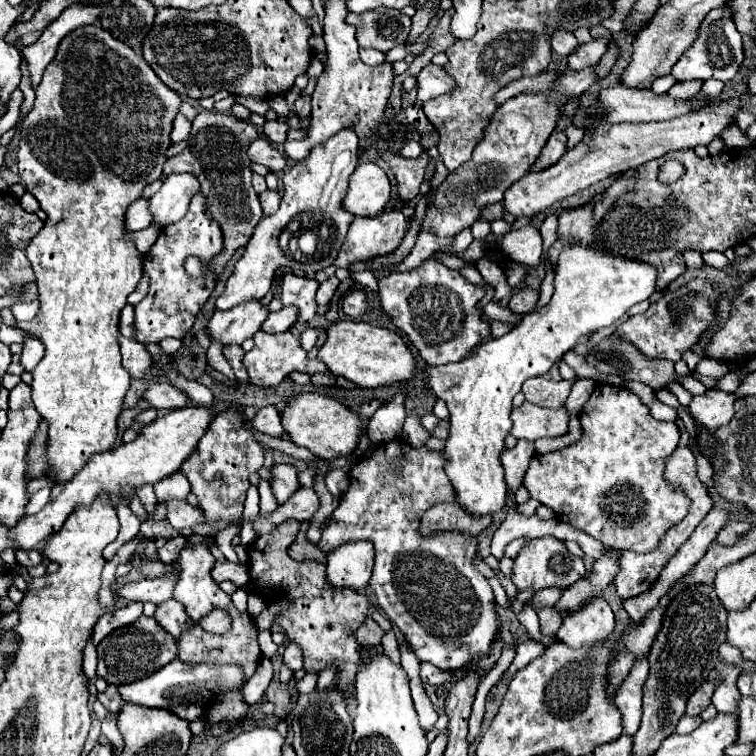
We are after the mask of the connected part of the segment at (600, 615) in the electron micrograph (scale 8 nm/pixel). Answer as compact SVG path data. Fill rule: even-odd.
M596 595L586 603L586 607L578 607L578 611L566 611L562 627L558 629L558 637L570 645L596 645L608 639L614 631L614 613L608 601L602 595Z

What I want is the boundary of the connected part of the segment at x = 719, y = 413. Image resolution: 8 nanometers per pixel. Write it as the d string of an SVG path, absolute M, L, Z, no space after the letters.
M708 389L704 395L692 397L690 415L702 427L716 431L720 425L730 423L730 419L734 417L734 403L736 403L734 393L726 393L720 389Z

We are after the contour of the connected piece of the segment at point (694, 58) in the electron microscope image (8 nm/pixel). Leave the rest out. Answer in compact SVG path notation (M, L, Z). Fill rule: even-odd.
M724 5L724 7L712 9L704 17L704 21L700 25L700 31L698 31L698 39L692 43L690 49L684 51L684 55L672 67L672 77L678 83L692 81L692 79L700 79L700 81L706 81L706 79L730 81L738 73L738 67L740 67L742 59L744 59L744 53L742 53L742 35L734 27L730 7Z

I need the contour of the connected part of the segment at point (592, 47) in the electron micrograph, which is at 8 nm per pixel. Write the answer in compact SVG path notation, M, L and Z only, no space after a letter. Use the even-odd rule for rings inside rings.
M604 37L592 39L590 43L582 43L582 45L578 45L578 49L574 53L570 53L568 67L574 71L580 71L588 65L594 65L600 61L600 57L606 53L606 49L608 49L608 39L604 39Z

